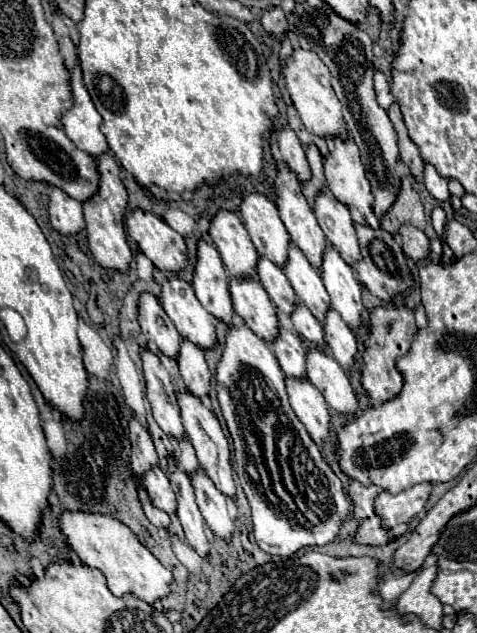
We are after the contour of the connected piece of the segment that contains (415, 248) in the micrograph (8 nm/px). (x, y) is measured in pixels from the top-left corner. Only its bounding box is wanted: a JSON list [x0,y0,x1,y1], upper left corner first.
[399,224,429,260]

